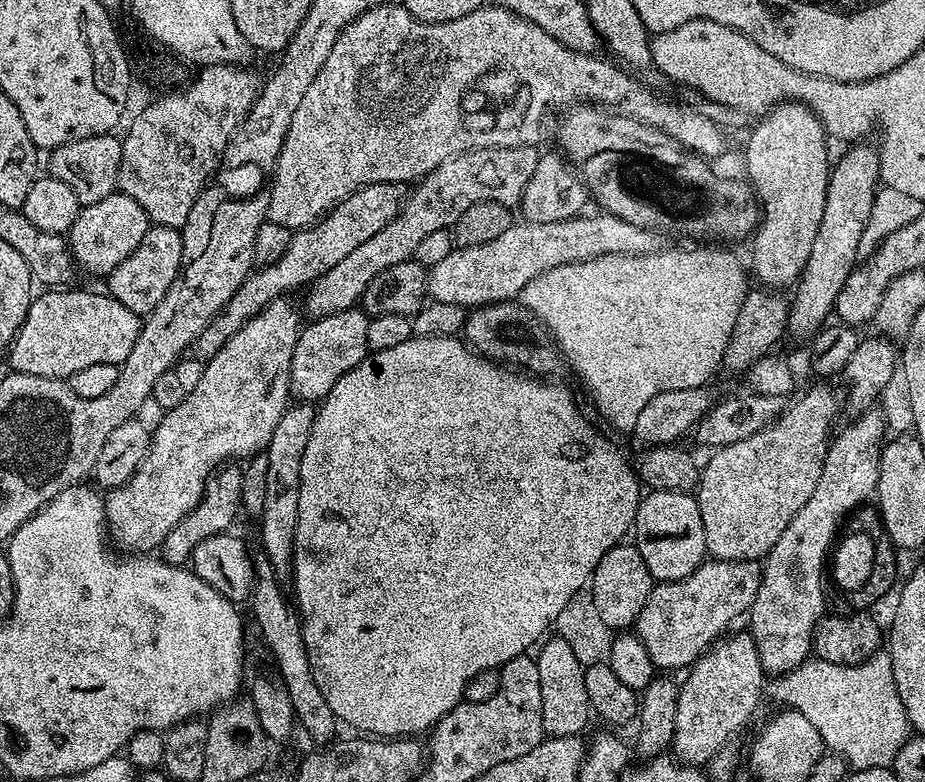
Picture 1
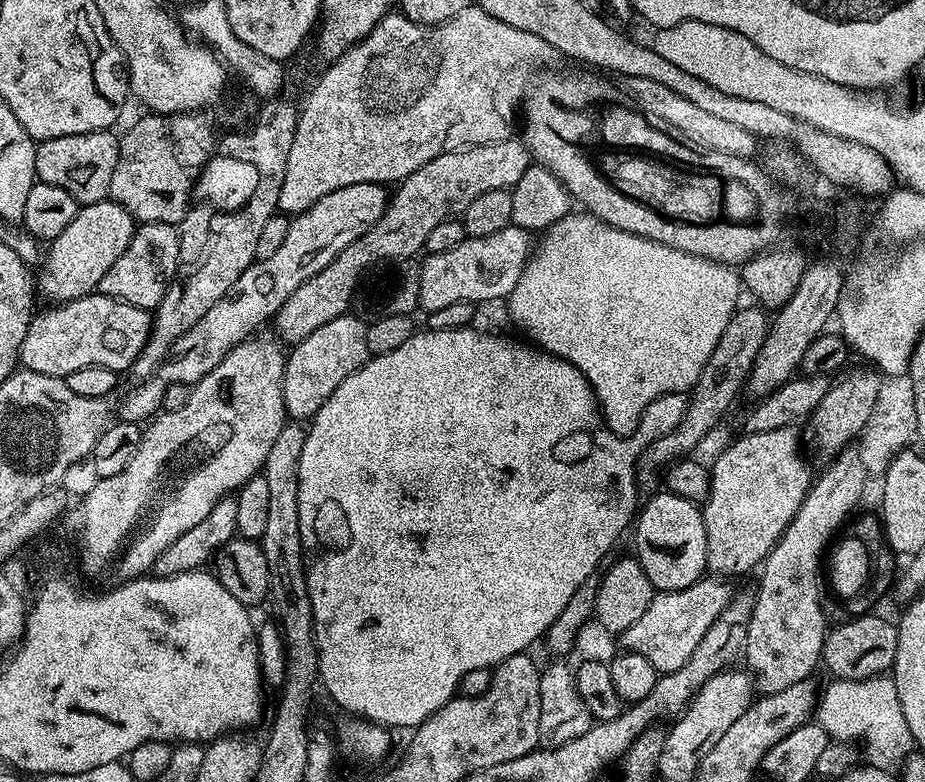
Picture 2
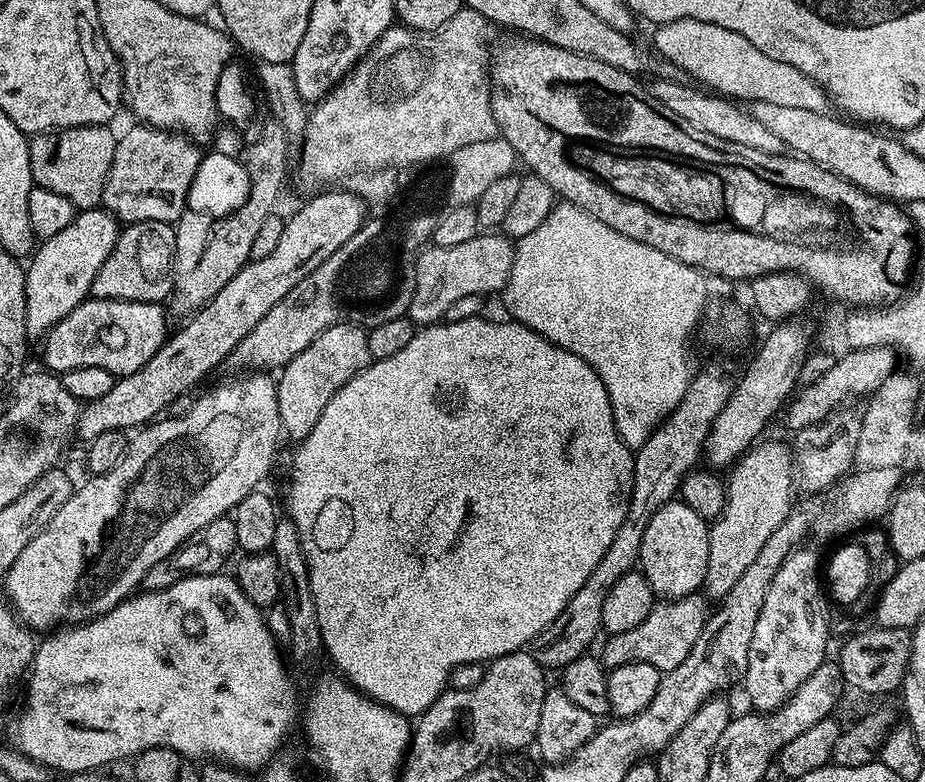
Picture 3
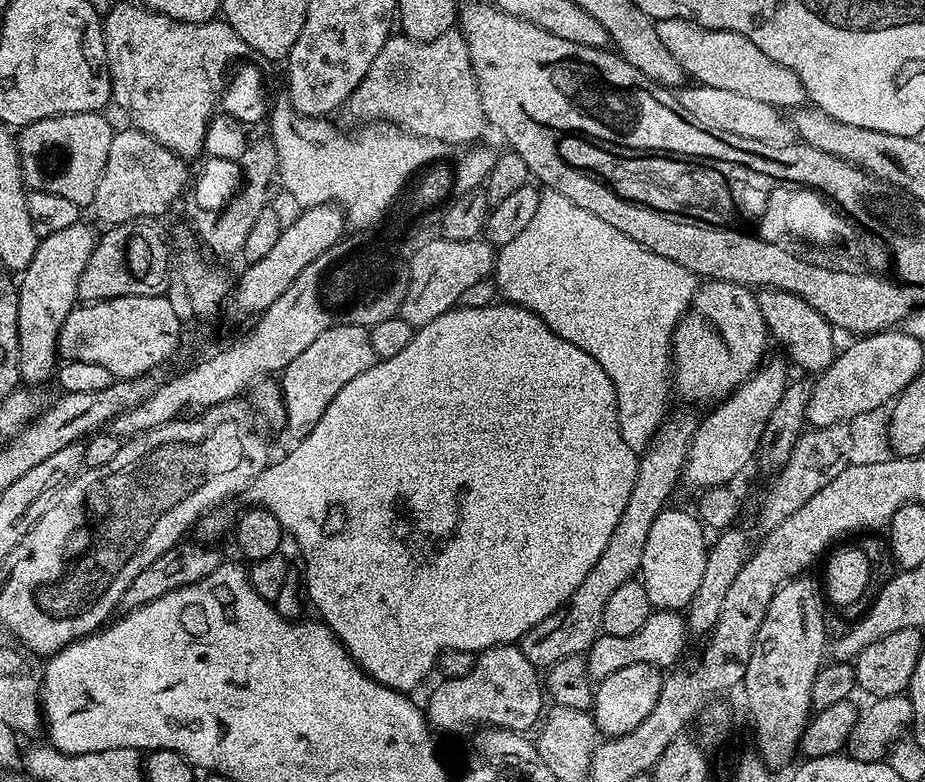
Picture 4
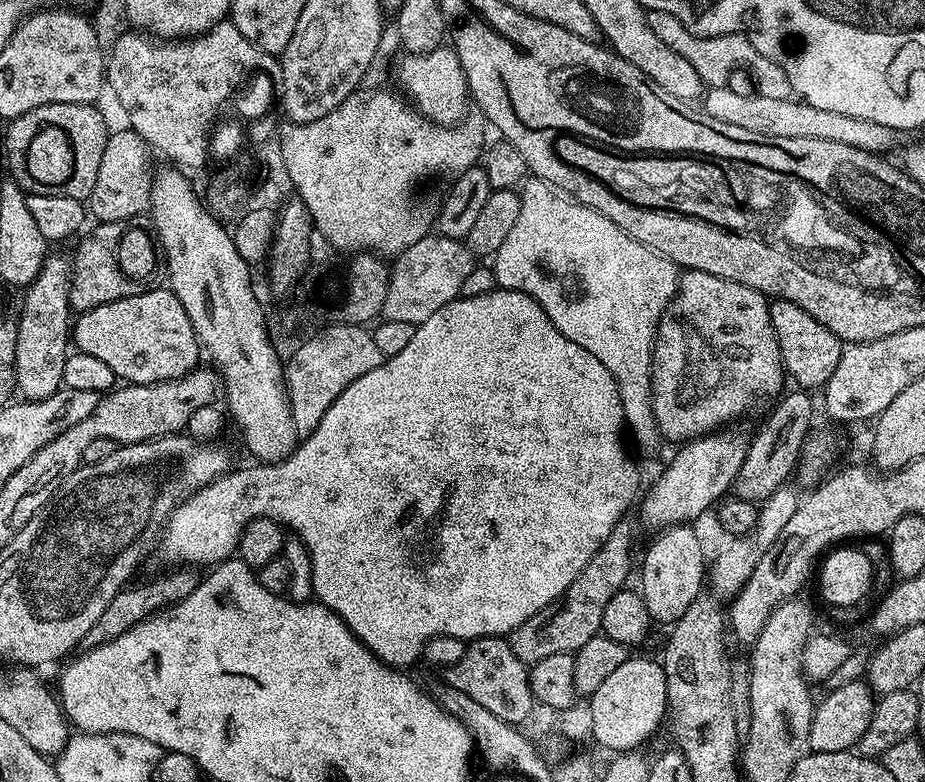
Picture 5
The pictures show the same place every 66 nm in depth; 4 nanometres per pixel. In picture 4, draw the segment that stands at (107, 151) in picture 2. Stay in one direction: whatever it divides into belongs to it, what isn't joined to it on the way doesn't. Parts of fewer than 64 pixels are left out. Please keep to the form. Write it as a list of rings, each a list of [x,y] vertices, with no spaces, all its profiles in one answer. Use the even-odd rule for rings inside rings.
[[[99,112],[51,116],[19,129],[16,145],[20,151],[25,185],[34,192],[58,194],[75,204],[91,205],[114,135],[114,127],[106,117]]]

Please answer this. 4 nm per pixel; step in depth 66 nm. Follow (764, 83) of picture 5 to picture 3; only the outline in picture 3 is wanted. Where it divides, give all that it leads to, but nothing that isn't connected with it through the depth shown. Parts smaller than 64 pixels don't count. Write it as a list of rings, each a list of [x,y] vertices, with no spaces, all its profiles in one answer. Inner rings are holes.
[[[678,18],[655,29],[652,36],[655,51],[665,56],[697,85],[715,90],[725,98],[736,102],[770,102],[773,106],[791,106],[801,110],[828,112],[830,97],[802,70],[794,70],[787,62],[778,62],[770,54],[762,54],[754,42],[734,34],[710,22],[698,22],[694,18]],[[693,76],[693,78],[691,77]],[[696,79],[696,80],[695,80]]]

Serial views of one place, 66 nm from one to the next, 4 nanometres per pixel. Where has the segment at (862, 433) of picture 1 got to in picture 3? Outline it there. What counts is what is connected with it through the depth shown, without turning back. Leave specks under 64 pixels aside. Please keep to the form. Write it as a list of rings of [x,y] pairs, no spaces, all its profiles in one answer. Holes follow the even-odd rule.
[[[809,546],[795,548],[784,559],[770,590],[766,590],[766,602],[762,602],[762,614],[758,614],[758,623],[754,626],[754,639],[750,642],[750,662],[742,681],[742,689],[748,695],[753,709],[775,710],[783,706],[794,692],[826,663],[824,656],[828,652],[828,604],[825,589],[822,587],[822,560]]]

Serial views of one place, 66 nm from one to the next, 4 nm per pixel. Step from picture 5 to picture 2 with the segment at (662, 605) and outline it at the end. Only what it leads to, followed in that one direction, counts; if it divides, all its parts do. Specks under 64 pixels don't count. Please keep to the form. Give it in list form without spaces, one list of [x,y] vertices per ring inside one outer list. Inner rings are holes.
[[[660,490],[657,496],[652,497],[644,506],[639,509],[638,515],[634,520],[634,532],[636,528],[636,549],[634,555],[639,560],[642,570],[646,570],[646,578],[650,578],[653,589],[656,592],[677,592],[678,590],[686,590],[686,586],[690,586],[694,582],[698,582],[705,575],[708,566],[708,551],[706,550],[706,526],[704,525],[703,511],[697,505],[692,504],[686,498],[678,498],[673,492]]]

